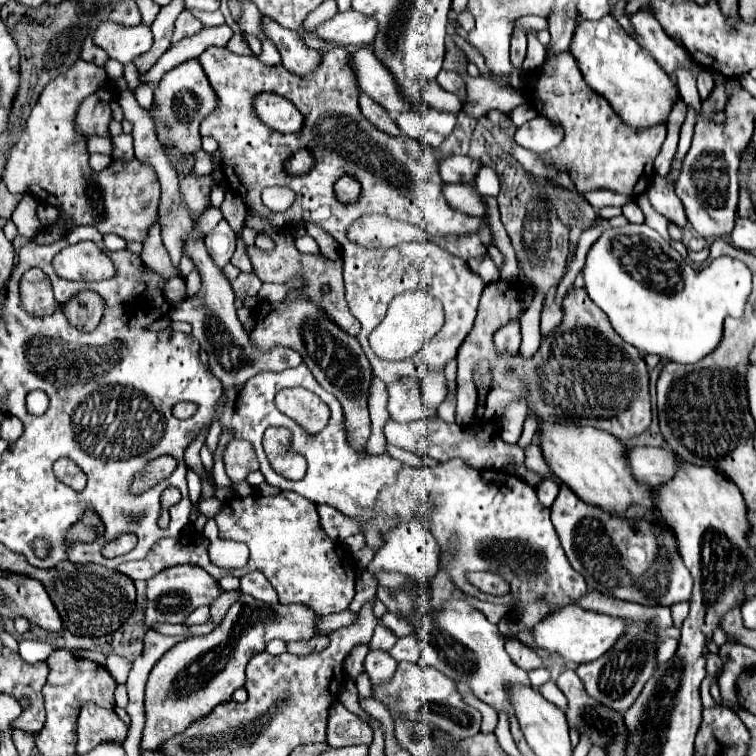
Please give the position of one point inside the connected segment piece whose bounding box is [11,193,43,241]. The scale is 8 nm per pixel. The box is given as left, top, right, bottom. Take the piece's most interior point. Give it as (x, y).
(25, 217)

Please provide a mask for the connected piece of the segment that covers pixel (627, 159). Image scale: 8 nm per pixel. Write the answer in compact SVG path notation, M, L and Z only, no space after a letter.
M569 53L553 55L537 75L527 79L527 91L539 95L543 115L563 129L563 141L547 151L547 155L553 163L567 167L579 193L609 189L621 195L639 197L649 187L653 179L653 161L667 137L665 123L645 129L623 123L607 99L589 89Z

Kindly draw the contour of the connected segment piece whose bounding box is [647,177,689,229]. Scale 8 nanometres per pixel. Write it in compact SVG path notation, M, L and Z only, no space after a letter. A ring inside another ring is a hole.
M665 177L665 179L661 179L661 181L655 181L655 183L647 189L647 195L649 195L651 205L653 205L661 215L665 215L671 223L675 223L675 225L681 227L681 229L689 227L689 221L687 221L683 203L681 203L681 199L675 195L673 183L669 183L669 177Z

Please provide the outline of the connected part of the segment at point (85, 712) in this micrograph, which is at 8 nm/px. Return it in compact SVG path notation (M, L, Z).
M95 703L81 707L77 721L77 753L85 755L101 743L119 743L123 745L129 727L117 717L115 711L105 711Z

